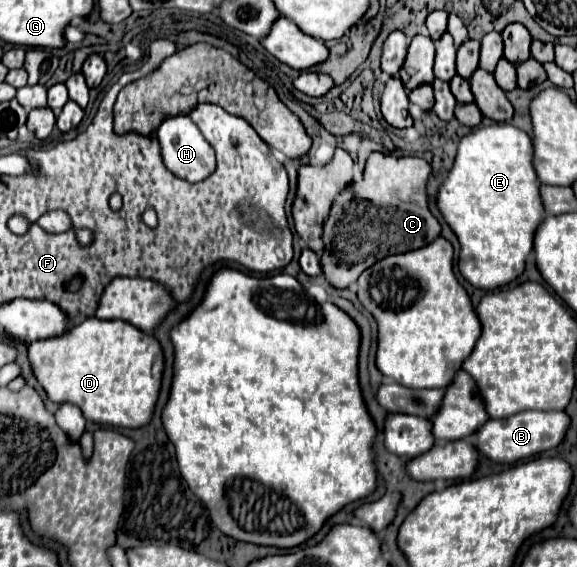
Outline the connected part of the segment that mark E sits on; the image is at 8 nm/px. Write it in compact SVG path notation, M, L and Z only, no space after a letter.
M495 123L491 127L475 129L461 139L455 165L439 189L437 205L445 221L459 237L459 269L471 285L479 289L497 289L523 275L527 257L533 253L535 231L541 225L545 213L539 185L541 183L533 167L533 139L529 133L509 123Z

